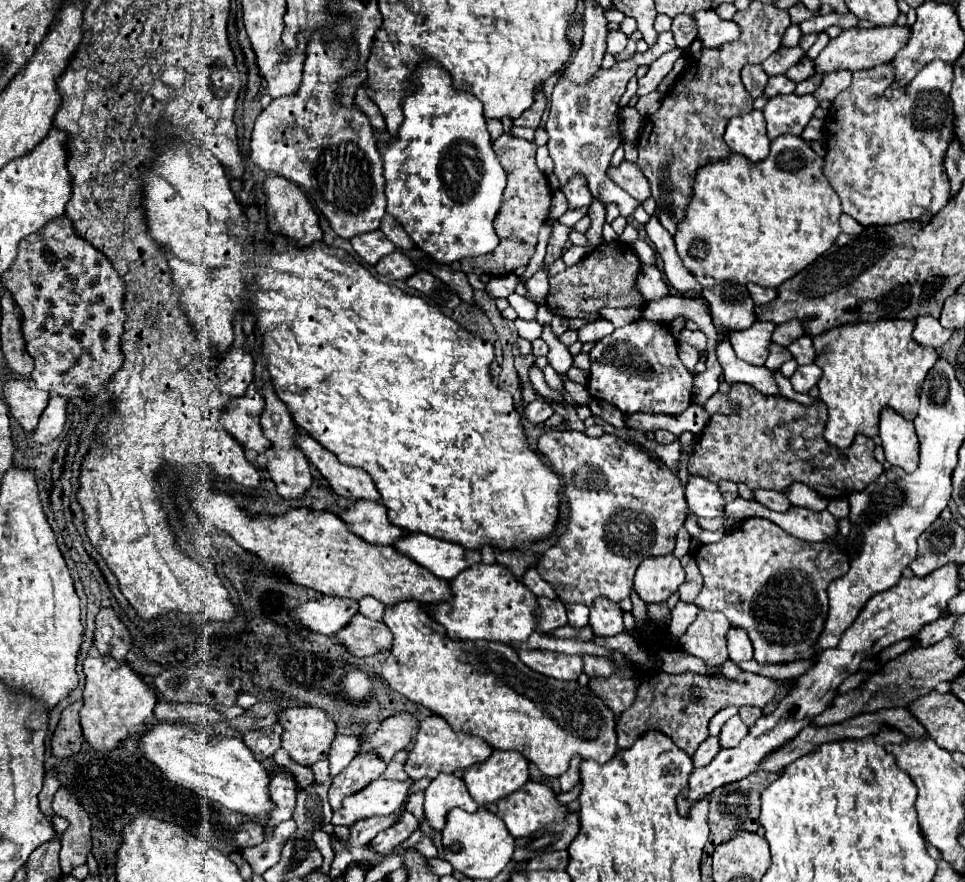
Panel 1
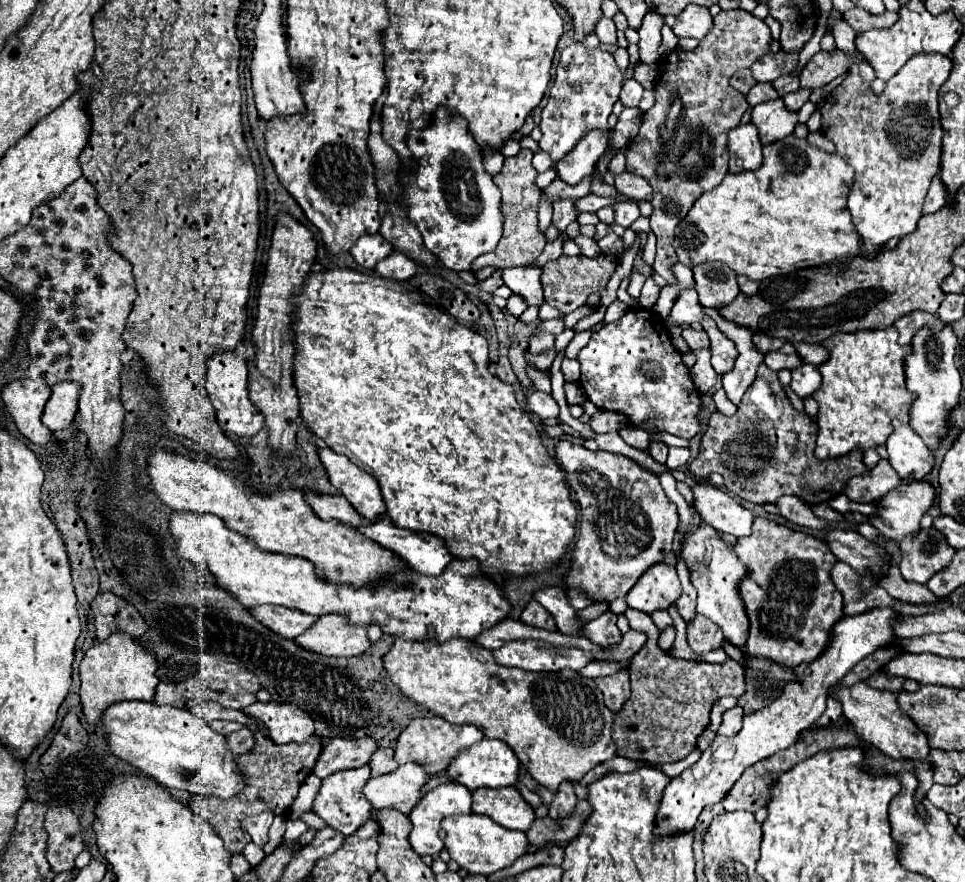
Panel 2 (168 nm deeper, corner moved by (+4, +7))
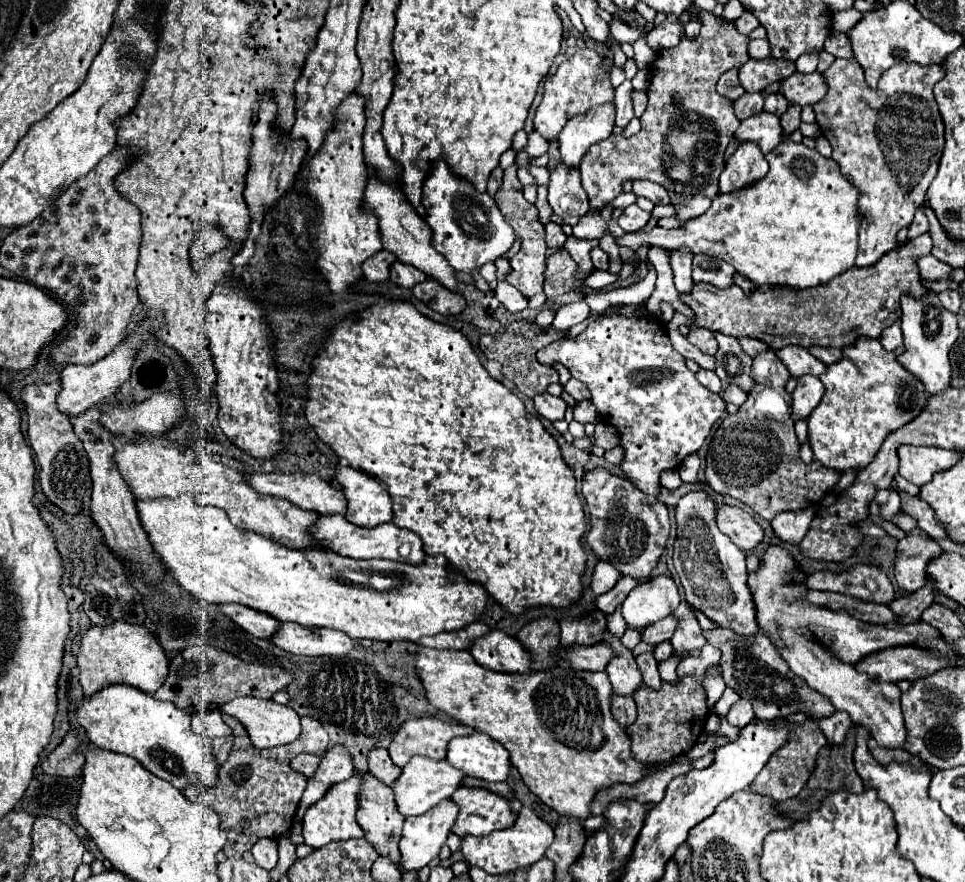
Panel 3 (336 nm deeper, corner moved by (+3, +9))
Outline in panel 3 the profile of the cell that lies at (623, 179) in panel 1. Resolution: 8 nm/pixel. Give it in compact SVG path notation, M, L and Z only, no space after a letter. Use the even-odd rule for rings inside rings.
M633 181L633 193L651 199L655 205L657 203L669 203L669 195L665 191L665 187L653 183L653 181Z

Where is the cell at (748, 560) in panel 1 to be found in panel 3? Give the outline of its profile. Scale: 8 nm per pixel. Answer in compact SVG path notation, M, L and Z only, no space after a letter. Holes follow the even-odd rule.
M775 543L765 549L765 553L759 559L757 571L749 575L749 589L753 593L757 609L757 625L765 635L769 635L769 639L773 639L773 645L777 649L785 649L785 643L779 637L781 627L807 629L843 663L855 665L863 657L881 649L913 645L913 639L929 639L929 635L941 635L935 627L929 627L925 621L917 621L911 625L869 625L853 619L847 611L829 611L829 607L809 607L809 603L805 603L805 591L811 591L809 587L805 587L807 577L809 575L797 567L797 561L791 557L791 553L783 545Z

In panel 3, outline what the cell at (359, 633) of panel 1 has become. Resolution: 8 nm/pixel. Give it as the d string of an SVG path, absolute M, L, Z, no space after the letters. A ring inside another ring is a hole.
M281 623L271 641L289 653L305 657L345 655L357 645L349 635L341 635L341 631L309 631L297 627L297 623Z

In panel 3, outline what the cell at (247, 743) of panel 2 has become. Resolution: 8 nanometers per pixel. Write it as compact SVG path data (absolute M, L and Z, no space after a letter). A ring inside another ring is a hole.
M233 735L213 739L213 751L215 751L215 757L217 757L219 763L225 763L227 761L231 747L233 747Z

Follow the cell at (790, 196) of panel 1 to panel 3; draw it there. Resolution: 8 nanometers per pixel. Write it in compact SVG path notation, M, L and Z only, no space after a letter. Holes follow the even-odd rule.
M783 139L777 149L765 155L769 163L767 177L757 183L743 187L741 191L731 191L717 195L711 207L695 219L685 221L679 229L655 227L649 233L627 233L619 237L619 245L637 249L639 245L661 245L667 249L689 249L693 255L711 255L727 261L737 273L745 275L755 285L789 285L789 287L817 287L829 279L845 273L855 265L857 255L857 187L843 175L841 167L831 157L823 157L817 149L803 143L793 143Z

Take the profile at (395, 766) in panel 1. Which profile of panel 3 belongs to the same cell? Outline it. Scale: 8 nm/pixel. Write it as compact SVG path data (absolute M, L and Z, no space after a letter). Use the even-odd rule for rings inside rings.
M379 747L369 753L369 773L379 781L383 781L385 785L391 785L401 775L401 769L391 763L387 749Z

